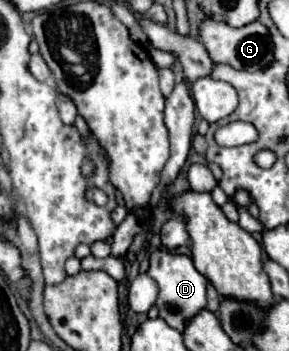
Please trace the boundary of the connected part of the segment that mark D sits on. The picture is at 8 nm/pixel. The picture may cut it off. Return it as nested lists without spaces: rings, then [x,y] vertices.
[[[156,250],[150,256],[148,276],[154,278],[158,282],[158,286],[160,286],[158,300],[156,300],[158,316],[168,326],[184,332],[184,328],[190,322],[190,318],[194,318],[194,314],[198,314],[198,310],[206,308],[206,286],[208,286],[208,280],[194,268],[194,264],[192,264],[192,260],[188,256],[172,256],[166,250]]]

